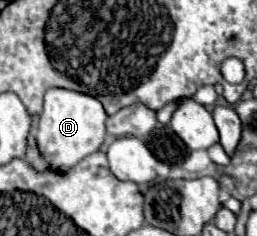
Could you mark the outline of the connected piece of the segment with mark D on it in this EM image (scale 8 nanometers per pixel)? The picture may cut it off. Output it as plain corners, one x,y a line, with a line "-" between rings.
49,89
45,93
45,107
39,115
37,129
37,149
47,161
49,169
65,173
83,157
95,153
105,139
105,119
107,113
103,105
95,101
95,97
69,89

